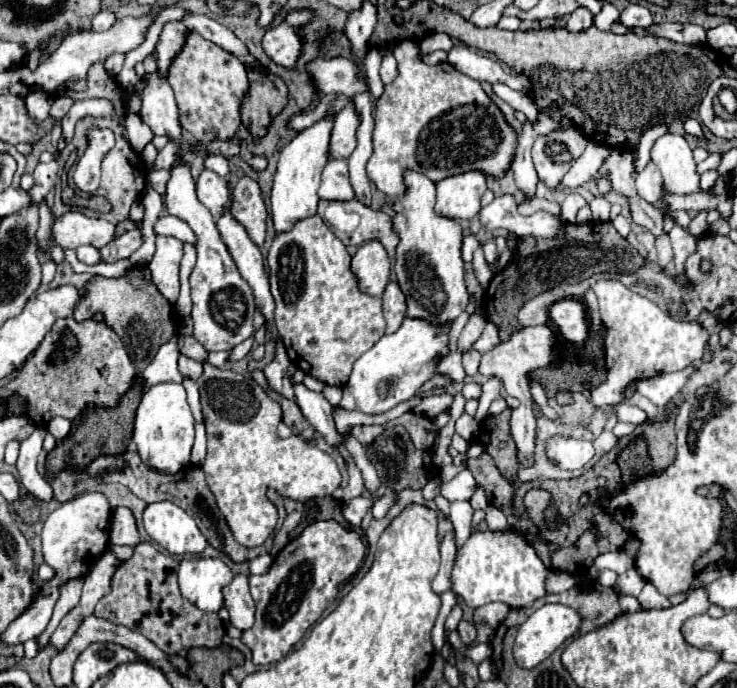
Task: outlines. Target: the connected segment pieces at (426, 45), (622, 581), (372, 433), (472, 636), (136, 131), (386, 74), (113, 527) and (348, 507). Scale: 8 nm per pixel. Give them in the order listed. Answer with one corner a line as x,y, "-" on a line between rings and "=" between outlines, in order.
430,34
428,38
424,38
420,42
422,54
430,54
430,52
436,52
436,50
450,52
452,48
454,48
454,40
448,34
=
632,568
632,570
628,570
628,572
624,572
624,574
620,574
620,576
618,576
614,590
616,590
618,594
638,596
638,594
642,592
644,584
646,584
646,580
644,580
644,578
642,578
642,576
=
354,426
352,434
356,436
356,440
362,446
366,446
366,444
370,444
378,436
378,426
=
464,620
458,624
458,634
460,634
464,644
472,644
476,640
476,636
478,636
476,626
472,622
464,622
=
126,114
126,130
128,130
128,140
130,140
130,146
140,152
152,138
152,130
140,120
140,116
132,116
132,114
=
386,54
382,60
382,68
380,68
380,78
384,84
390,84
396,78
396,58
392,54
=
116,508
110,524
110,544
136,546
140,542
134,516
128,508
=
360,496
360,498
348,500
348,502
344,504
344,510
342,510
346,522
348,522
352,528
358,528
360,522
362,522
362,518
364,518
364,514
368,512
370,506
372,506
372,498

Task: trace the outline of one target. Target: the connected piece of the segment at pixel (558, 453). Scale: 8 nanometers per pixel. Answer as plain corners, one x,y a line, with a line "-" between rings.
550,436
546,440
546,458
564,470
584,468
594,456
592,442
578,440
570,436

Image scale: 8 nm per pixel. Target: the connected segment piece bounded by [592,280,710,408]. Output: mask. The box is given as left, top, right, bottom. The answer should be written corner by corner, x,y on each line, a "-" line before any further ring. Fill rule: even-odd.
600,280
592,288
598,304
600,318
606,328
604,348
606,348
606,368
608,378
604,384
592,390
594,406
614,406
622,402
622,390
638,378
652,378
664,372
682,370
694,360
702,358
708,344
708,332
700,324
672,320
664,310
628,290
618,280

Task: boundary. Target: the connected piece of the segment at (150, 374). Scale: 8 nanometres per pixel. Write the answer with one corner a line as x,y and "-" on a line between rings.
174,332
172,340
168,340
166,344
160,346
158,354
154,356
154,360
150,362
150,366
139,374
140,378
144,378
143,394
154,384
160,382
180,382
182,374
178,370
178,334

